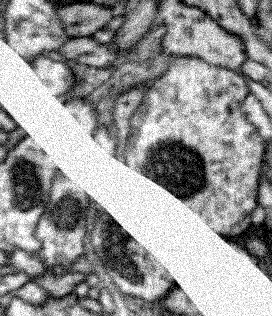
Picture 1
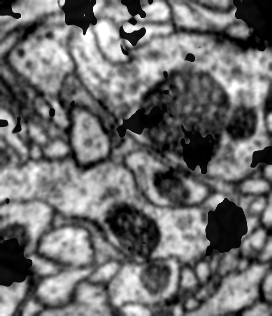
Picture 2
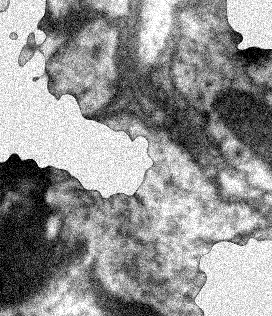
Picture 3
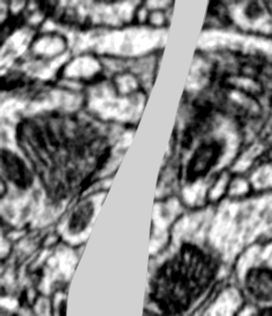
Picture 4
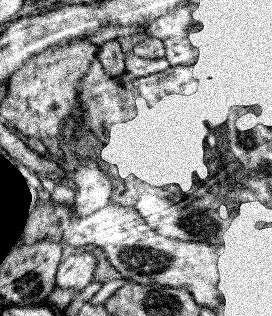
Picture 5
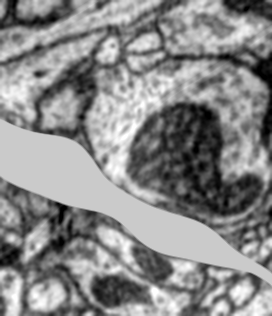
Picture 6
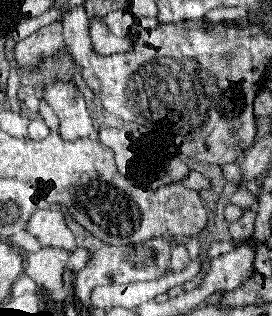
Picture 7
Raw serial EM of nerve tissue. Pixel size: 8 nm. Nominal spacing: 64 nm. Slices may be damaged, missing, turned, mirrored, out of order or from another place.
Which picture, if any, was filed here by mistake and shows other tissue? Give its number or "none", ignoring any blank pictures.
3

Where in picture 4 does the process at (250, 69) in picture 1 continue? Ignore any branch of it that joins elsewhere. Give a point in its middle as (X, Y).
(103, 104)

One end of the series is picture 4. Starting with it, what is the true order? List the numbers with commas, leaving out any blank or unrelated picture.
4, 7, 2, 5, 6, 1

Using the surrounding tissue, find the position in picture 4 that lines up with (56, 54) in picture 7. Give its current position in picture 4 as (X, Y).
(223, 113)

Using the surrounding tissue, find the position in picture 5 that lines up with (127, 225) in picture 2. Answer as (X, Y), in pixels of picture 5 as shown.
(128, 253)

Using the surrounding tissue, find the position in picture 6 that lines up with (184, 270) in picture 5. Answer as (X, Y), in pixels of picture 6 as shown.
(139, 304)

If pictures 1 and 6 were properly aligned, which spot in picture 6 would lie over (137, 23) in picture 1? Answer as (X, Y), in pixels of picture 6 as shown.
(9, 221)

